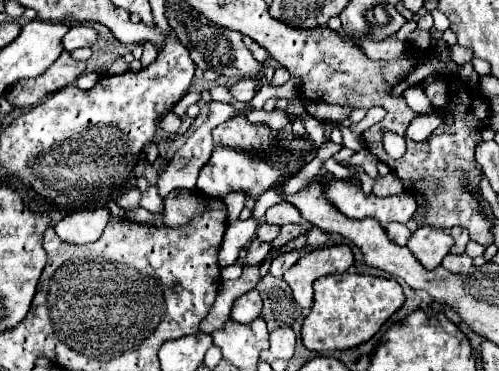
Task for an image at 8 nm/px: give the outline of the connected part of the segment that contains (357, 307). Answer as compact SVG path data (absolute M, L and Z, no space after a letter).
M336 274L316 280L314 306L302 324L302 342L308 350L348 350L368 342L382 324L404 304L402 286L394 278L364 274Z

